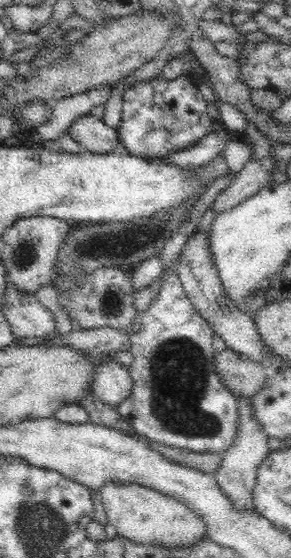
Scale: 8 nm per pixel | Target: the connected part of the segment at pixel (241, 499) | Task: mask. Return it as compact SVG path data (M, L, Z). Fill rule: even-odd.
M236 397L236 405L238 412L236 437L233 439L231 446L221 454L221 466L214 475L219 487L227 493L227 496L231 497L235 507L237 509L246 509L247 507L253 507L252 492L255 486L257 470L263 464L263 460L274 450L269 446L270 436L255 417L251 397Z

